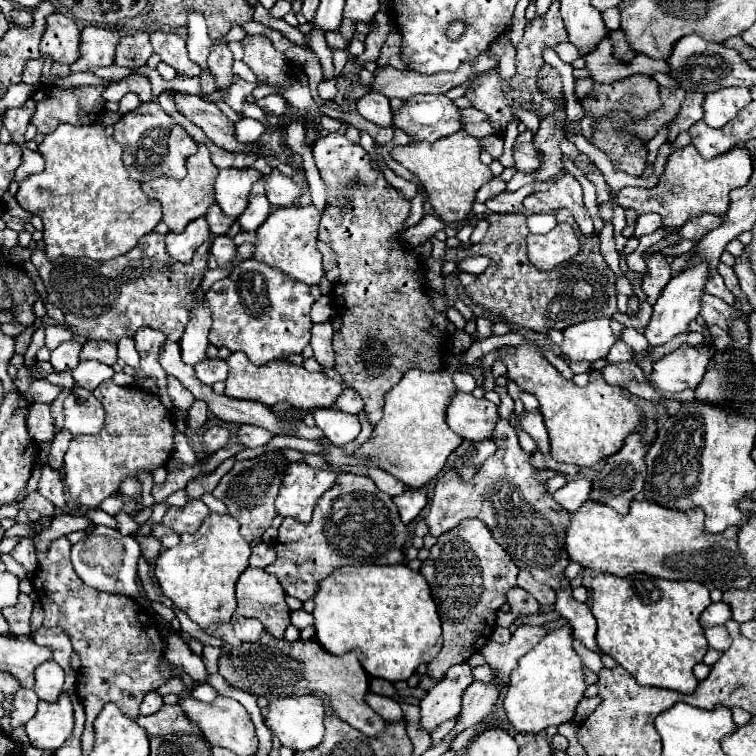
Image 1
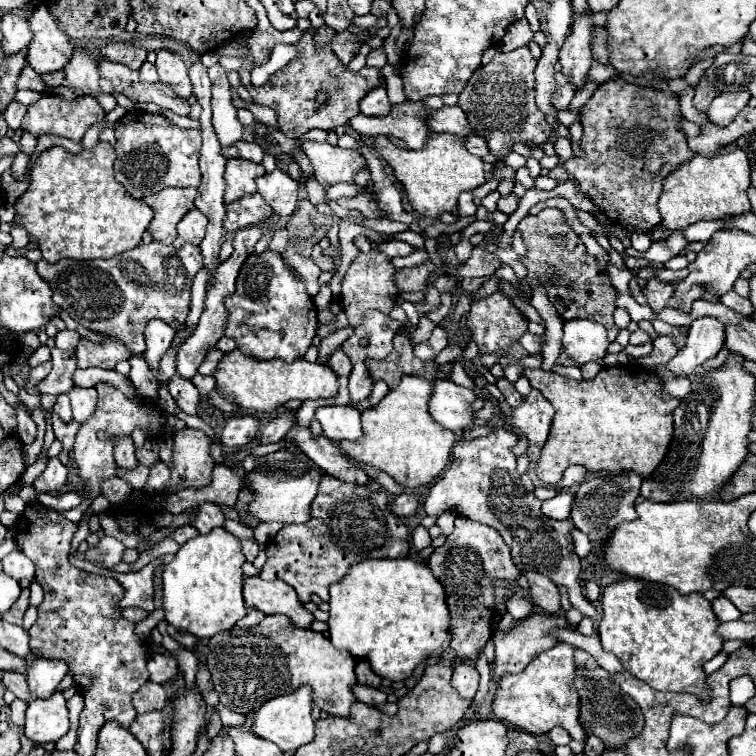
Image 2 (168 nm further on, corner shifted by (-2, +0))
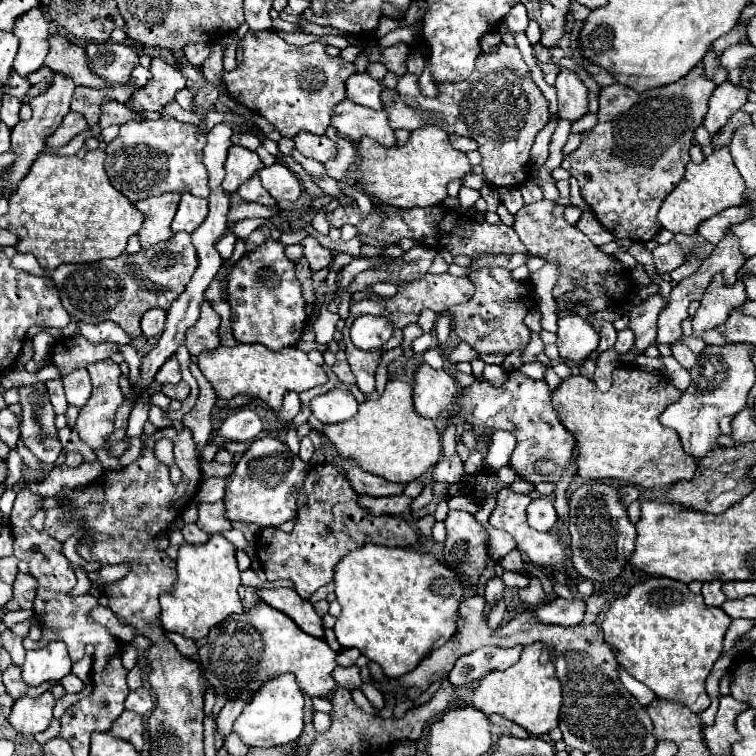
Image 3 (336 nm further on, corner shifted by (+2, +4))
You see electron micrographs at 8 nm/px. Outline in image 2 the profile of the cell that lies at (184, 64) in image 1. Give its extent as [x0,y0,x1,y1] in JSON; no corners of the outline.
[156,49,192,97]

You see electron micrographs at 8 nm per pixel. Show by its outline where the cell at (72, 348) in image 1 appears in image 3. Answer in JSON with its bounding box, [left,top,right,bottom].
[18,383,62,465]

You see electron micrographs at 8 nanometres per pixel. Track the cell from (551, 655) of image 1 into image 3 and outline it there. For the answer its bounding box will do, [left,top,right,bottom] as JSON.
[472,645,562,735]

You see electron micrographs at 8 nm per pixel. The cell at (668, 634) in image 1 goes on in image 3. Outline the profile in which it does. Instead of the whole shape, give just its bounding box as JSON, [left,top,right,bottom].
[602,577,730,713]

